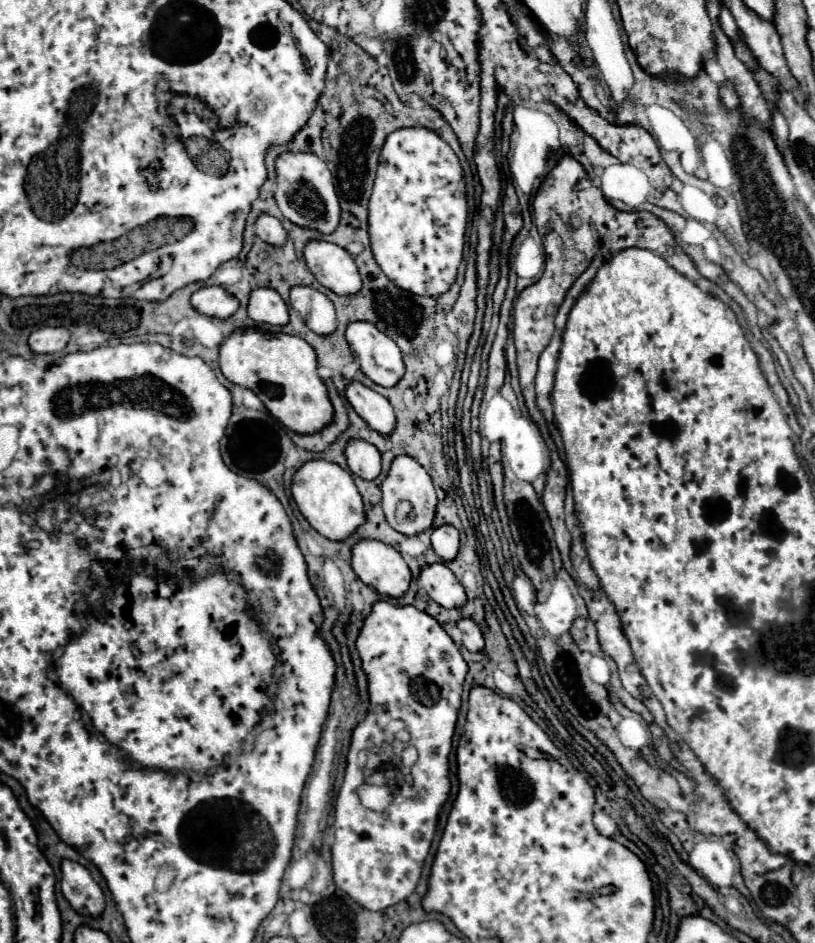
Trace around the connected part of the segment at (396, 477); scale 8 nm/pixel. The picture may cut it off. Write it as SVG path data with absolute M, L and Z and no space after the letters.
M398 455L392 461L390 471L388 471L386 479L382 481L380 489L382 489L384 515L396 531L400 531L404 535L416 535L432 525L438 499L436 499L436 491L434 491L428 471L424 471L424 467L420 467L420 463L416 463L416 459L412 459L410 455Z

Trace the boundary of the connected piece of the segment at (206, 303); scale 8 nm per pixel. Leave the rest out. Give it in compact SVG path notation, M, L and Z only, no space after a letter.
M210 285L210 287L200 287L192 295L192 307L202 315L228 319L238 309L238 299L230 295L226 289Z

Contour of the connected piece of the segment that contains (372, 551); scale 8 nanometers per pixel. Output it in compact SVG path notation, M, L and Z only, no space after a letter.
M362 539L352 547L352 569L366 585L388 597L400 597L412 579L402 555L376 539Z

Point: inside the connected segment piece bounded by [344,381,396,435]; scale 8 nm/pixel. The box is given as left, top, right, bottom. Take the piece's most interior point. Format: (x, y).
(371, 406)

